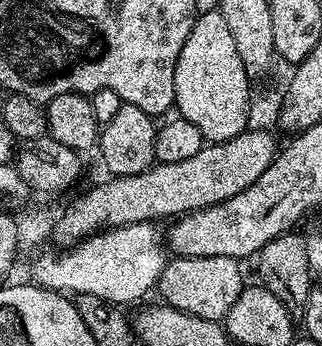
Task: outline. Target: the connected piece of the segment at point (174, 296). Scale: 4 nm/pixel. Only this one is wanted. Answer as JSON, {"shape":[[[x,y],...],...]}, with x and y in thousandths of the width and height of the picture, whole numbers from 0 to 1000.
{"shape":[[[556,740],[528,749],[500,783],[494,812],[497,864],[516,879],[543,884],[543,896],[568,896],[581,908],[606,908],[618,919],[696,928],[705,896],[742,861],[755,812],[739,754],[671,740],[668,746],[618,746],[615,740]]]}

